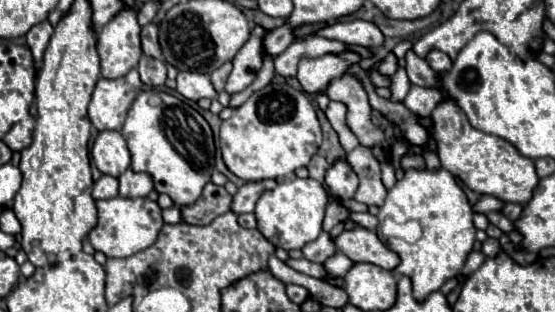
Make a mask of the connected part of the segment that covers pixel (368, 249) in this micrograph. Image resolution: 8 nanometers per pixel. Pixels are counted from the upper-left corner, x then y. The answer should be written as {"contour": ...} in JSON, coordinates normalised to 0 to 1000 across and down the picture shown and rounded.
{"contour":[[[654,728],[622,734],[600,772],[604,792],[640,843],[658,837],[701,869],[719,849],[719,824],[705,798],[697,798],[697,785],[668,734],[654,734]]]}

